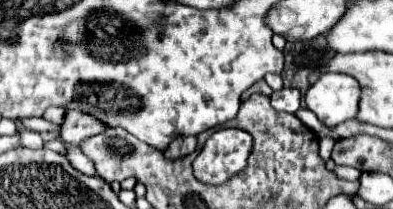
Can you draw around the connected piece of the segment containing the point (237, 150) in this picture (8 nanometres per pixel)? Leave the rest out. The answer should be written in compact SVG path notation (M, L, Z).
M220 129L208 137L194 161L194 175L206 183L222 183L246 167L252 137L240 129Z

